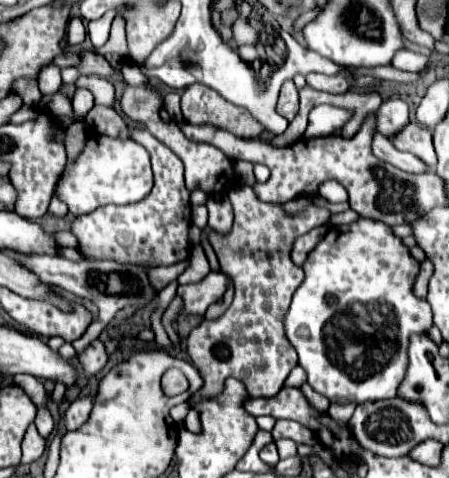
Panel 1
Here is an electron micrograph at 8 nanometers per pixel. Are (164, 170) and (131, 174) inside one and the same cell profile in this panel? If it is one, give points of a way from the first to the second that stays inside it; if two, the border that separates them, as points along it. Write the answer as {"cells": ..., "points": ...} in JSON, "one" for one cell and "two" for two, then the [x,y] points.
{"cells":"two","points":[[106,205],[136,204],[144,200],[145,196],[151,192],[154,186],[150,154],[145,150],[144,146],[131,140],[130,137]]}

